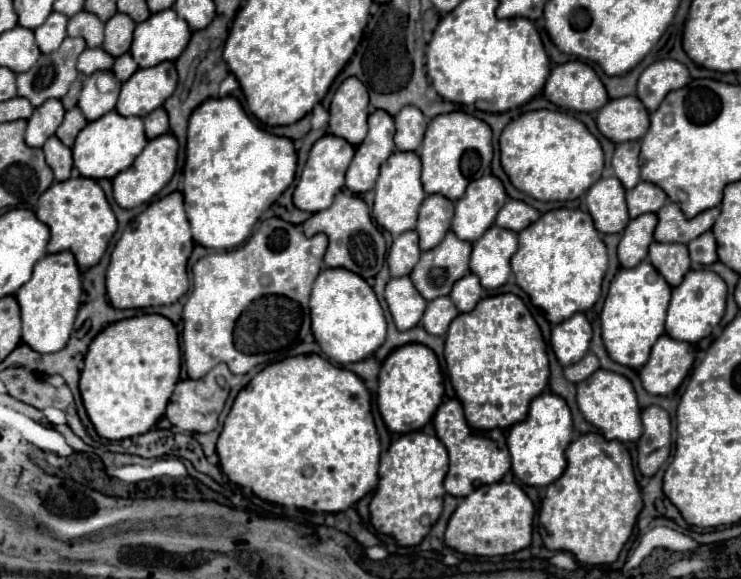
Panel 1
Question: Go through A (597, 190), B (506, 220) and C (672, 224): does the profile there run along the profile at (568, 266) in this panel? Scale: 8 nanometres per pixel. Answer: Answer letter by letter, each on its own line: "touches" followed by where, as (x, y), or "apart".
A: touches (593, 222)
B: touches (529, 225)
C: apart

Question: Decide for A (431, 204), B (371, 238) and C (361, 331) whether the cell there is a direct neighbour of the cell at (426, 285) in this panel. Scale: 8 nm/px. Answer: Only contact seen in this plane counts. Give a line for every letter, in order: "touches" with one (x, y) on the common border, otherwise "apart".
A: touches (437, 244)
B: apart
C: apart

